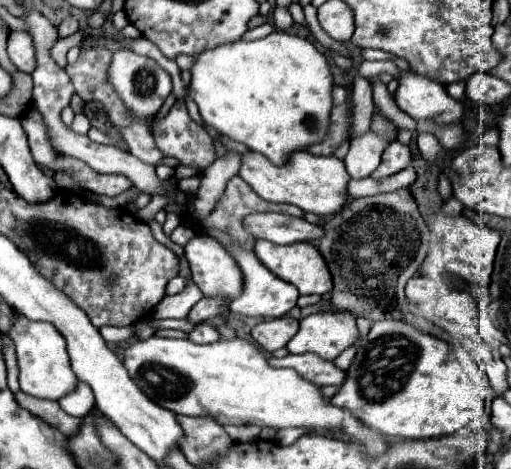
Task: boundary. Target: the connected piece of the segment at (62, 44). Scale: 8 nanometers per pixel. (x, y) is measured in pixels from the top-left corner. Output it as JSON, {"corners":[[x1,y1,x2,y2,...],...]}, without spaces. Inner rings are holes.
{"corners":[[76,32,76,34,70,36,70,38,60,38,60,40,52,46,52,50,50,50,52,60,54,60,60,68,66,68,66,52,68,52,72,46,80,44,82,38,84,38,84,32]]}

